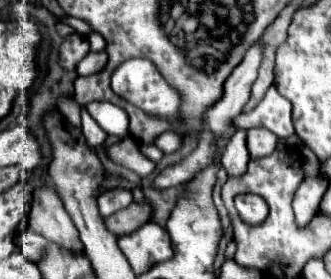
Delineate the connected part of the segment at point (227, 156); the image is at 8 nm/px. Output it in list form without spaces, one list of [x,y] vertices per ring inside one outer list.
[[[238,129],[222,153],[222,165],[228,177],[242,177],[246,173],[248,161],[250,155],[246,149],[246,131]]]

